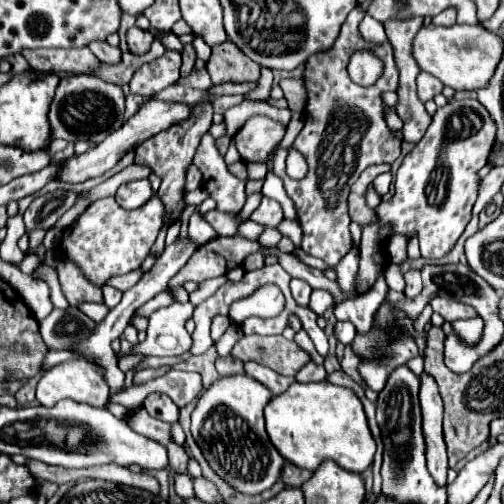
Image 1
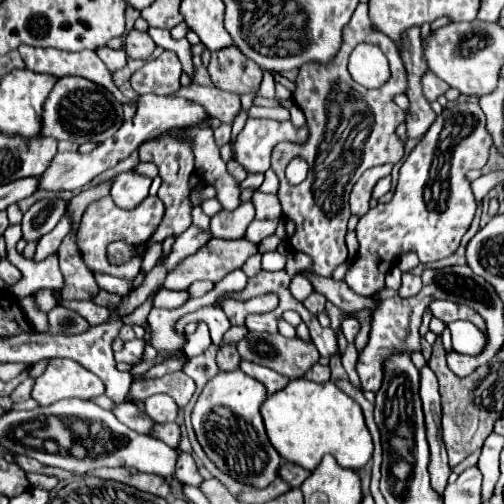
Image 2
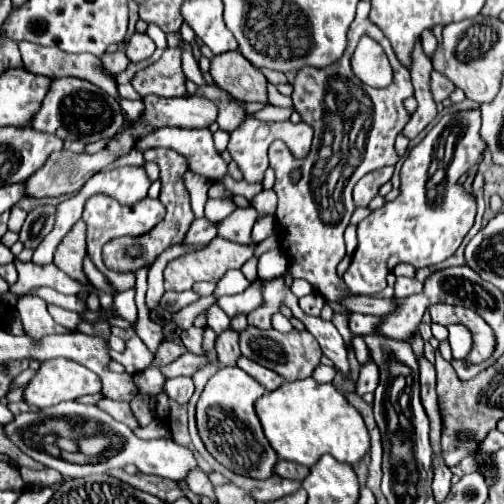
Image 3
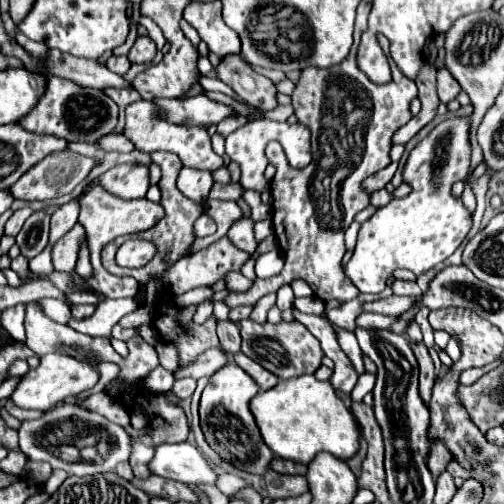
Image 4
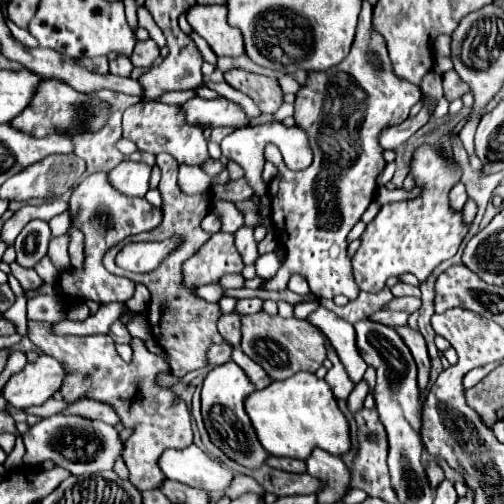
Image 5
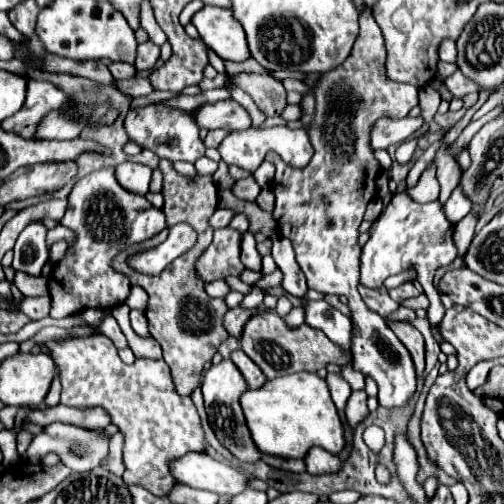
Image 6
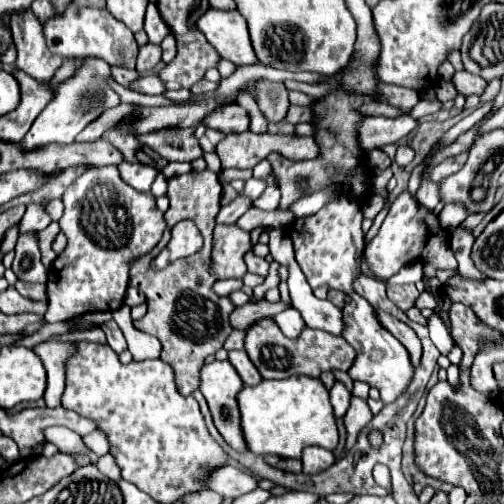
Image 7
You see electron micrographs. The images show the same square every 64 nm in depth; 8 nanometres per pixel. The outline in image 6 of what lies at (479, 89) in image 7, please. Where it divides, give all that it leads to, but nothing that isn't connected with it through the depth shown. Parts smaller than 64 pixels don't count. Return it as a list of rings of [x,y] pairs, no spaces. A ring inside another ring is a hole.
[[[456,70],[456,72],[446,80],[446,86],[448,86],[448,90],[452,92],[452,96],[456,96],[456,98],[464,98],[464,96],[470,94],[470,92],[478,92],[478,84],[476,84],[474,80],[464,78],[460,70]]]

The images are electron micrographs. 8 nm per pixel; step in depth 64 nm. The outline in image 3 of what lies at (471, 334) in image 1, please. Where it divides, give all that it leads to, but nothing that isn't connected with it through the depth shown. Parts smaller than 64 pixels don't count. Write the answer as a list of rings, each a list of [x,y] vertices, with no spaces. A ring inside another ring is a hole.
[[[450,326],[450,350],[452,350],[452,358],[458,358],[462,360],[466,356],[466,352],[470,350],[470,344],[472,344],[472,338],[470,338],[470,332],[462,326]]]

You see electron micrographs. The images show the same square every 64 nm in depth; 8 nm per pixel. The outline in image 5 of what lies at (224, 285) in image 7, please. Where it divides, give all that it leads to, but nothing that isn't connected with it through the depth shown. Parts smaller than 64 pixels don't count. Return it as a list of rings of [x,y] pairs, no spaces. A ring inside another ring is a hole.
[[[216,282],[216,284],[206,284],[206,286],[200,286],[196,290],[196,294],[208,302],[218,302],[222,296],[224,296],[224,288]]]

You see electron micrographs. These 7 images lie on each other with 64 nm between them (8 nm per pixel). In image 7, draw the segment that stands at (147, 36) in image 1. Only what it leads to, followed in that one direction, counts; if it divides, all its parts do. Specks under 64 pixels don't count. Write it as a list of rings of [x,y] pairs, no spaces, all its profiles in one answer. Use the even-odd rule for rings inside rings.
[[[146,44],[146,46],[142,46],[140,52],[138,52],[136,70],[138,70],[138,72],[152,70],[160,60],[162,60],[162,50],[160,50],[160,46],[156,46],[156,44]]]

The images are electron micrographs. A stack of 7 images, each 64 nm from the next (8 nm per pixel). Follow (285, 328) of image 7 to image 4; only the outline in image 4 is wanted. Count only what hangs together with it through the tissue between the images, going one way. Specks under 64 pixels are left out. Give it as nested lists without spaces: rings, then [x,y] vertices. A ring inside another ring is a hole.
[[[316,296],[310,298],[296,298],[294,300],[294,308],[302,314],[314,314],[314,316],[322,316],[324,314],[324,302]]]

